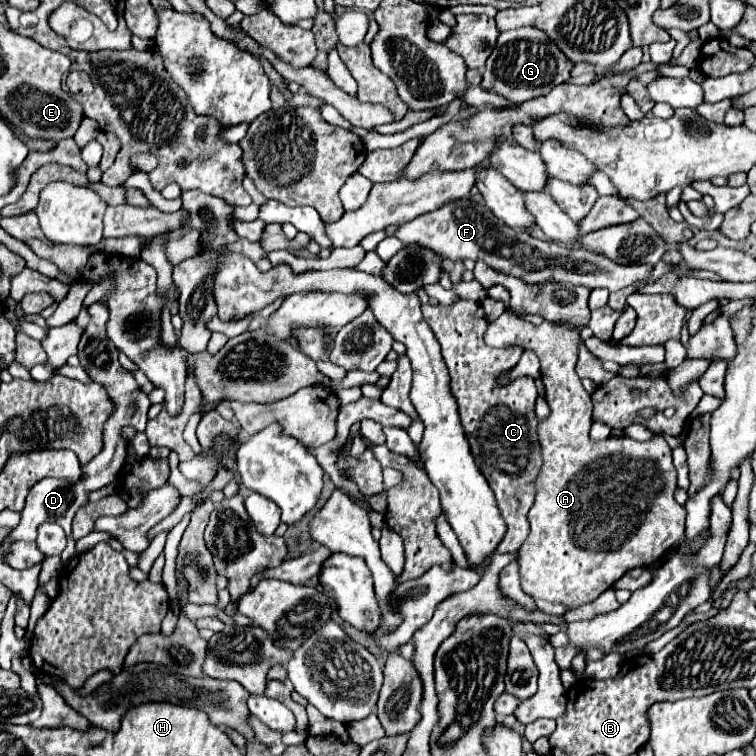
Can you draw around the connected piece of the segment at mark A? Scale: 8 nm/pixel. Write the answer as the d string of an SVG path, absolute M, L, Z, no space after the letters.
M503 312L495 322L489 324L485 334L485 342L489 346L503 348L507 346L507 340L517 340L517 344L531 348L541 360L541 380L545 384L545 398L551 414L539 420L537 426L543 464L535 480L535 502L527 514L531 530L519 550L517 564L521 586L531 598L561 602L569 610L593 602L627 570L651 566L671 548L688 546L692 552L698 552L711 535L711 531L707 530L692 541L685 536L685 508L673 498L673 458L671 448L665 442L665 434L655 434L653 440L647 442L637 442L625 435L610 436L603 442L589 440L591 398L575 372L581 344L579 332L581 328L569 328L565 322L545 320L541 326L533 326L513 312Z

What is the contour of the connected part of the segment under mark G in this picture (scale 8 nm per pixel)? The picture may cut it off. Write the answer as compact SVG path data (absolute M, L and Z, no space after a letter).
M525 26L499 34L499 40L487 58L481 88L497 92L511 104L523 104L537 96L549 94L557 84L563 84L571 78L573 64L565 54L537 28Z

